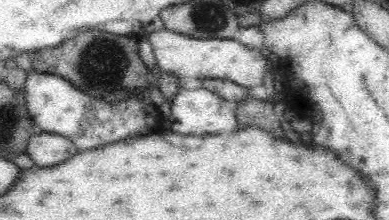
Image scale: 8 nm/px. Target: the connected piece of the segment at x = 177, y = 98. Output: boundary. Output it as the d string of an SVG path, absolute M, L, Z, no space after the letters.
M181 86L171 99L170 108L170 131L178 134L199 136L230 134L238 128L235 115L236 104L205 88L187 89Z

